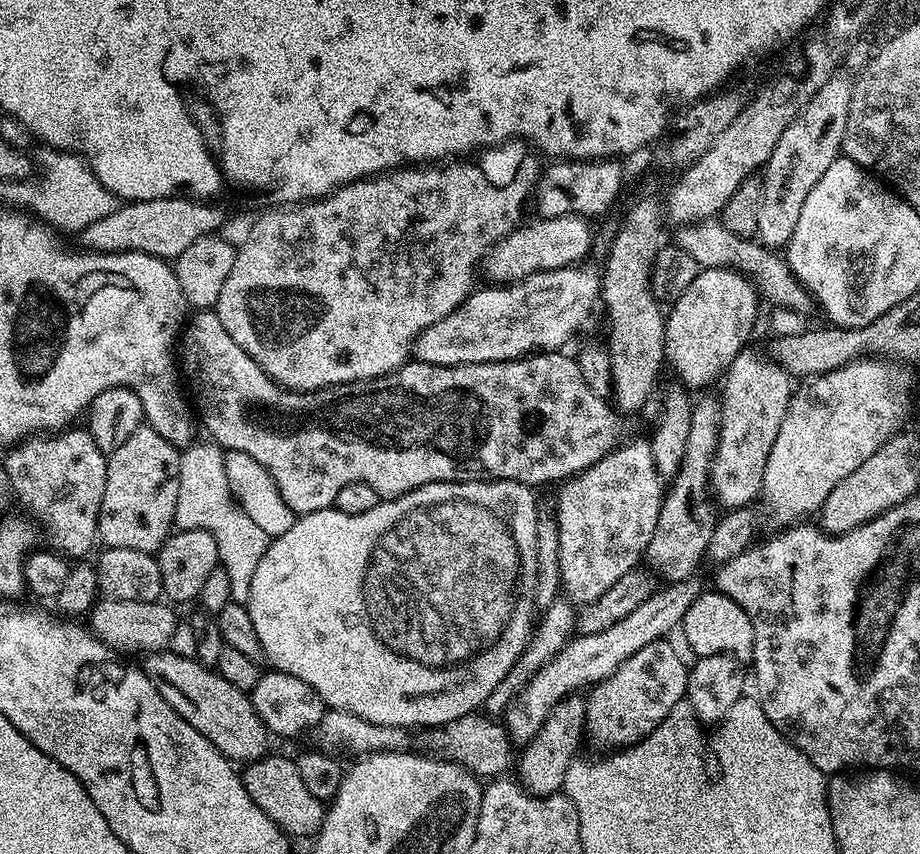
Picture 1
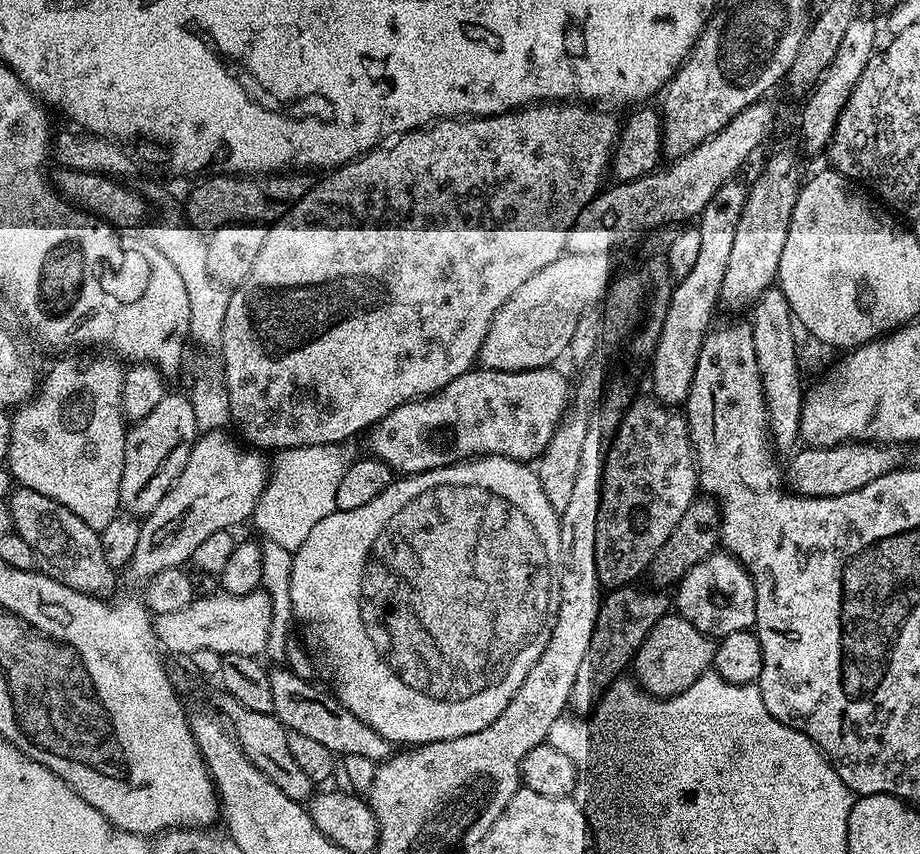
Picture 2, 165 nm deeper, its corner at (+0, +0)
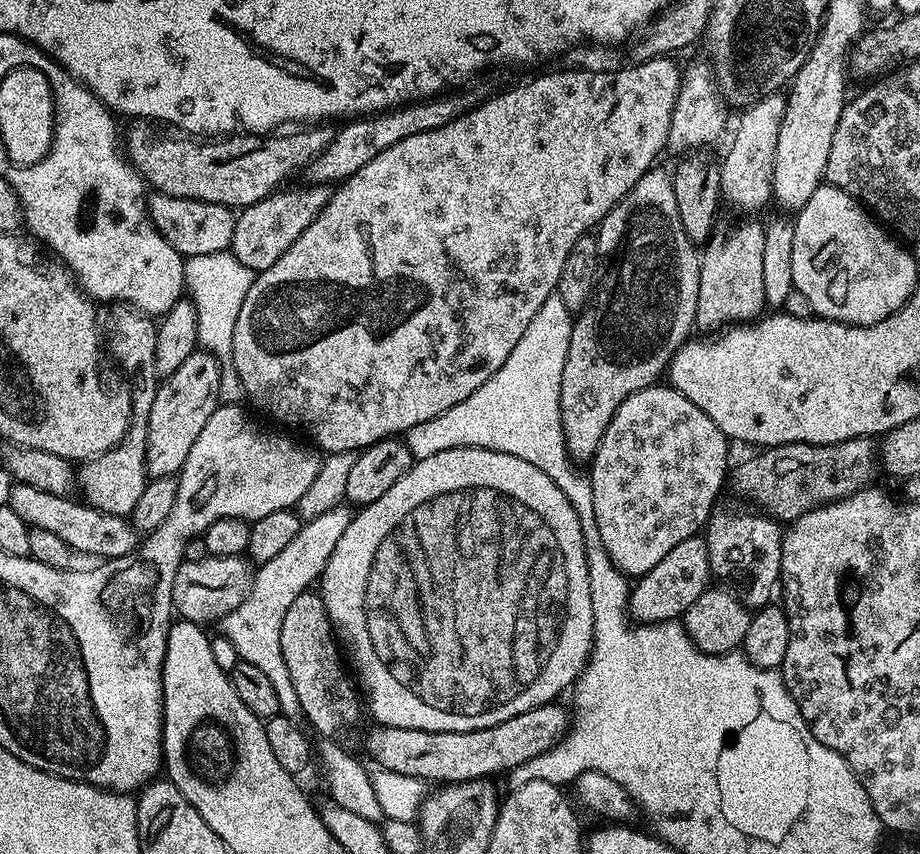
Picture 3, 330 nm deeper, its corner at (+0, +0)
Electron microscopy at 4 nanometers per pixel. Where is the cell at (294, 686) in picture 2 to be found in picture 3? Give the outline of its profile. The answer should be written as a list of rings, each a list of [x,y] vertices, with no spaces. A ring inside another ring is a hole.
[[[560,702],[543,704],[514,718],[506,718],[506,722],[465,732],[376,728],[370,736],[368,748],[381,769],[422,780],[432,786],[492,778],[498,772],[508,772],[523,764],[531,765],[538,754],[553,748],[570,727],[570,712],[565,708]]]

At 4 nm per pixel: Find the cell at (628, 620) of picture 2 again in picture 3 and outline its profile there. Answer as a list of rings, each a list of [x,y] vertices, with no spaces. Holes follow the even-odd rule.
[[[697,534],[678,542],[654,570],[639,577],[631,585],[628,597],[628,611],[633,621],[642,624],[660,624],[663,620],[676,620],[683,617],[694,601],[710,587],[710,562],[708,561],[708,542],[703,535]]]

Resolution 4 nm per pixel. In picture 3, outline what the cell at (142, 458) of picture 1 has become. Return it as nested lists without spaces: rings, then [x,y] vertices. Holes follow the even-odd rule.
[[[197,350],[157,387],[146,434],[144,465],[148,468],[149,477],[175,477],[179,473],[190,454],[190,446],[194,446],[198,434],[202,434],[202,426],[206,426],[210,414],[214,414],[221,403],[221,371],[221,361],[211,352]]]

